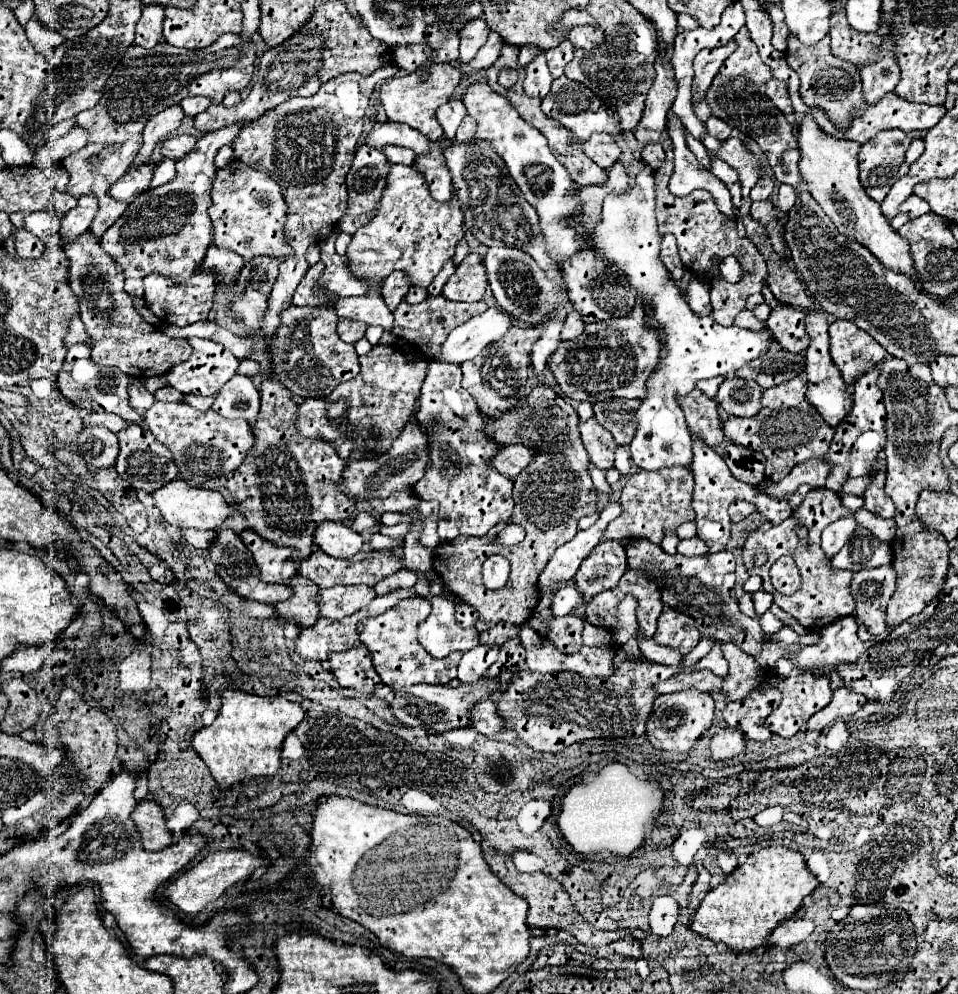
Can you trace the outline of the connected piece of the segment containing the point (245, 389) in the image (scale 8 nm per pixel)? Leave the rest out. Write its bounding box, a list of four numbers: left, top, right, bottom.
[212,374,260,426]

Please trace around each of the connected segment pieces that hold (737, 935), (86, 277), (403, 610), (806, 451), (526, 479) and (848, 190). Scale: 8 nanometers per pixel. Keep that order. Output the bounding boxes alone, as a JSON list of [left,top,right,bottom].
[[690,848,818,952],[64,232,190,378],[358,596,462,690],[722,376,832,482],[432,384,596,630],[798,116,920,286]]

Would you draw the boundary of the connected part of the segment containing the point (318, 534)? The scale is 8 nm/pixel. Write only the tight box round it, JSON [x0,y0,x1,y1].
[314,522,362,558]

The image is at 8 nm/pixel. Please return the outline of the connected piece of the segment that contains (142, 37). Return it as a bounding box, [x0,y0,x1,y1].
[136,6,164,48]

